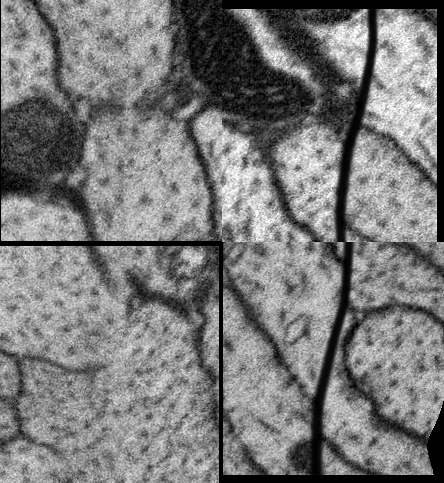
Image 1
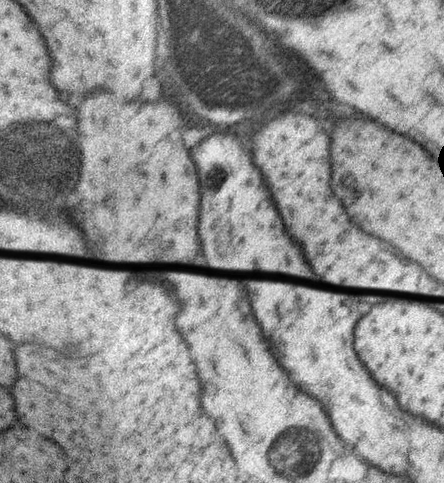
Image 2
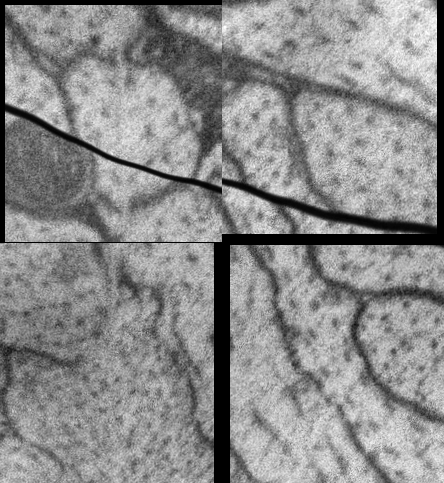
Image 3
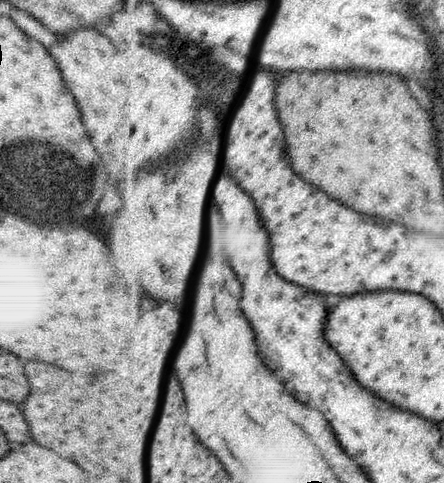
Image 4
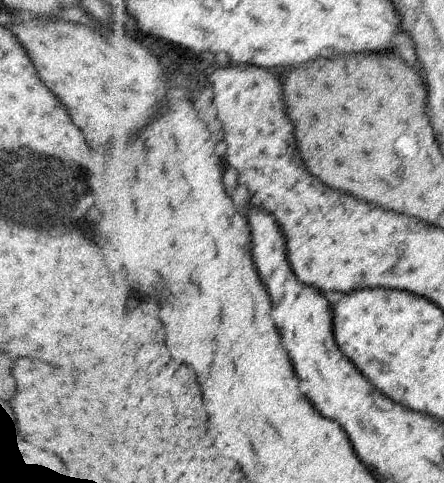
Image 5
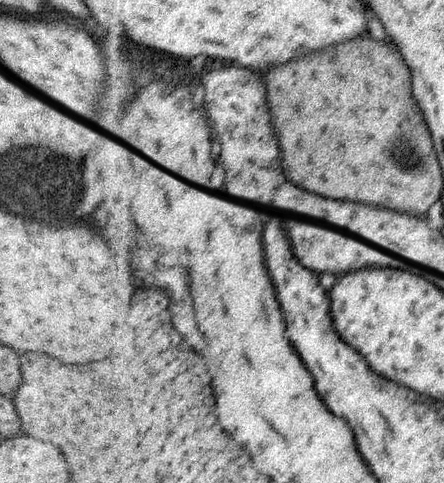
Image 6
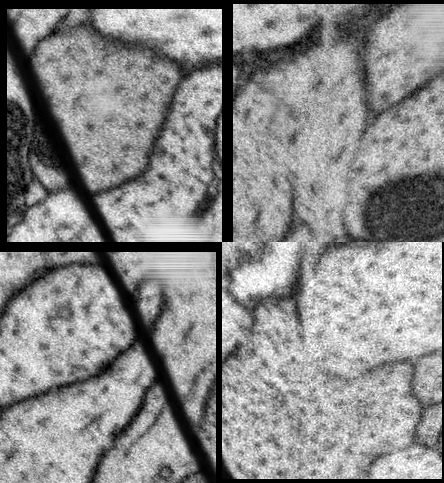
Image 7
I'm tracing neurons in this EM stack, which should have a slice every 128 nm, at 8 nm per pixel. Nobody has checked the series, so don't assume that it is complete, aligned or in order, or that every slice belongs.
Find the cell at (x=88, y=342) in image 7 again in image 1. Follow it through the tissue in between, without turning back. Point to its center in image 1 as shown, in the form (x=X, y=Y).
(x=400, y=355)

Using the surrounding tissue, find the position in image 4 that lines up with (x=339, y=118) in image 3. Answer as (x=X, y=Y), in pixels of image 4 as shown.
(x=332, y=112)

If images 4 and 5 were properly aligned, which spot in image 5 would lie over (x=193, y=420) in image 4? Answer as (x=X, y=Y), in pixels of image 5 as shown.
(x=207, y=423)

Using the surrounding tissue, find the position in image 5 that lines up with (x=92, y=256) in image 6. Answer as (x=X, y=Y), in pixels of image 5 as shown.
(x=88, y=264)

